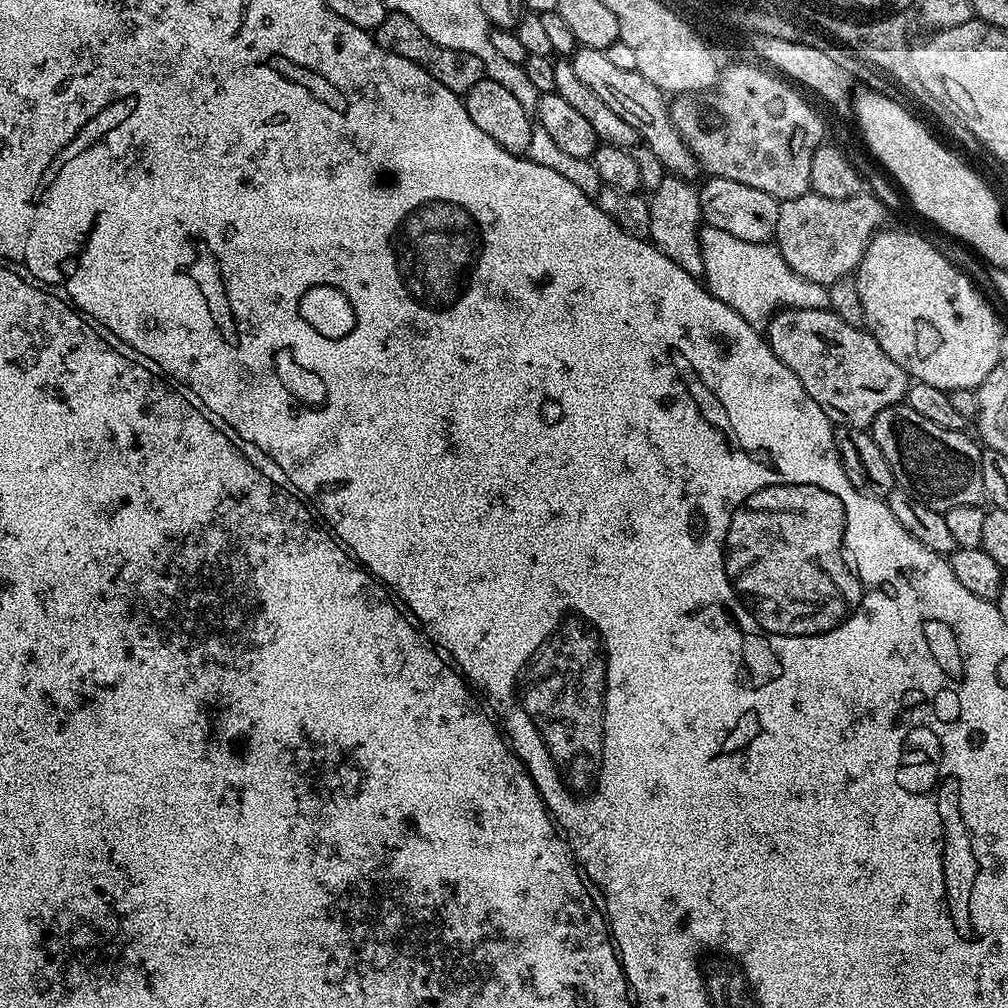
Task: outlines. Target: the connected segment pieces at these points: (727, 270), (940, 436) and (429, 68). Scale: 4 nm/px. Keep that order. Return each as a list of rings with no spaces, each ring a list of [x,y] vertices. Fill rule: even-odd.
[[[707,226],[699,230],[699,243],[704,263],[702,280],[708,291],[753,326],[771,321],[775,313],[787,308],[828,308],[827,287],[794,274],[775,243],[746,242],[734,238],[734,234],[726,234],[726,230]]]
[[[901,402],[882,410],[870,426],[874,442],[886,454],[893,477],[916,499],[937,512],[950,510],[950,506],[983,505],[986,497],[982,486],[981,445],[967,436],[967,431],[942,430],[910,410]]]
[[[389,11],[384,17],[384,21],[374,29],[374,35],[378,46],[382,46],[390,54],[398,54],[410,62],[420,64],[446,90],[457,94],[463,94],[470,90],[470,86],[475,86],[478,81],[485,79],[486,73],[482,66],[482,58],[474,58],[474,54],[463,52],[462,50],[450,50],[446,46],[438,46],[434,38],[428,37],[419,26],[406,14]]]

